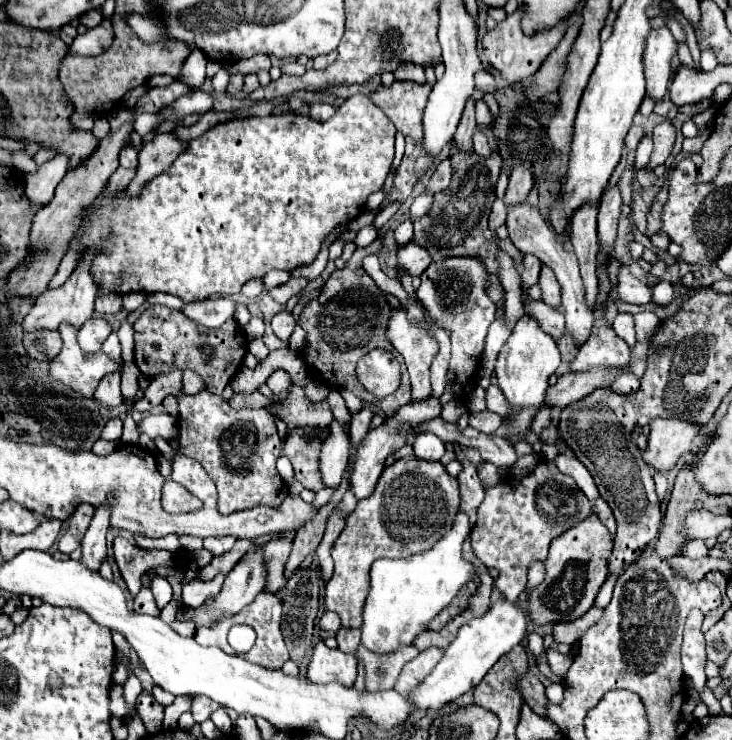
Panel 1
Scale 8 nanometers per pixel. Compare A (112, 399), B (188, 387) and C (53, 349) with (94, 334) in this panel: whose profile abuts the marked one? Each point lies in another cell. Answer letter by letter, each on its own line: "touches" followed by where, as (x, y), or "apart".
A: apart
B: apart
C: apart

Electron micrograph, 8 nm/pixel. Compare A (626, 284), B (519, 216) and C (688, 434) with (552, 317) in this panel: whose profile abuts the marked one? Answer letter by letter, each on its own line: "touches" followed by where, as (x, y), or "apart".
A: apart
B: touches (563, 316)
C: apart

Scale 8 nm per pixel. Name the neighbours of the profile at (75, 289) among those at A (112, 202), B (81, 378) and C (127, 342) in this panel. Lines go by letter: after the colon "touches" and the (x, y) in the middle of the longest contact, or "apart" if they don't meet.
A: touches (91, 275)
B: touches (67, 324)
C: apart

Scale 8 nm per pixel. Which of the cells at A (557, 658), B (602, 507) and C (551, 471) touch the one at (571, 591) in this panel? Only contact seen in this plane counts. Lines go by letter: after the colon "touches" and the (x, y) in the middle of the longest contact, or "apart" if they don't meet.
A: apart
B: touches (603, 523)
C: touches (566, 532)

